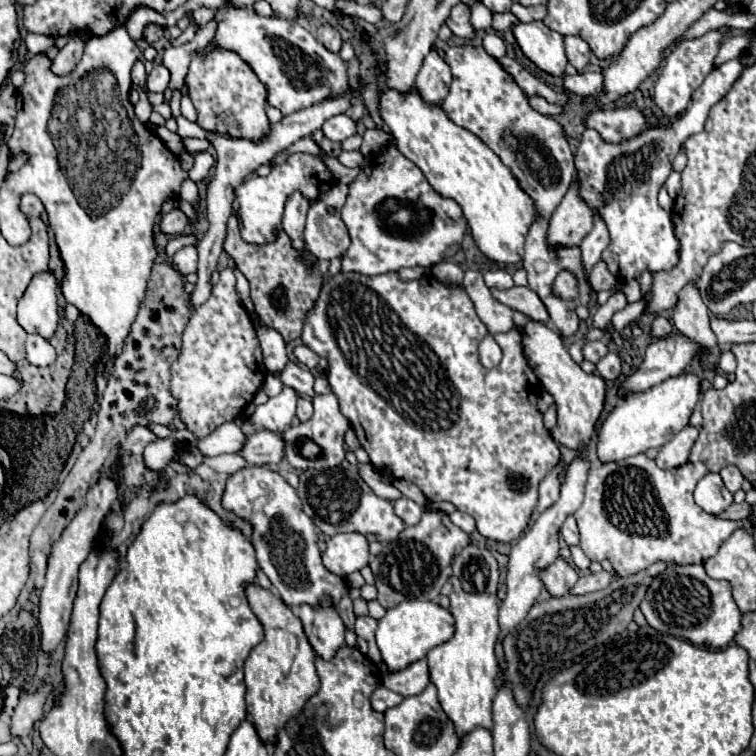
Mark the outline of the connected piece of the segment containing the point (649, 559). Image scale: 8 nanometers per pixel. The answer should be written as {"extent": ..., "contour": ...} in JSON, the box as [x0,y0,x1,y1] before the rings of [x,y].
{"extent":[574,455,752,577],"contour":[[[646,455],[590,469],[584,503],[574,513],[580,529],[580,547],[592,561],[608,559],[620,577],[634,575],[660,561],[682,565],[706,562],[734,529],[752,529],[748,519],[724,521],[694,503],[694,487],[706,473],[704,463],[660,469]]]}

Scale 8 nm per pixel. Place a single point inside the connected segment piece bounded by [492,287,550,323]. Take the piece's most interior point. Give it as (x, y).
(522, 299)

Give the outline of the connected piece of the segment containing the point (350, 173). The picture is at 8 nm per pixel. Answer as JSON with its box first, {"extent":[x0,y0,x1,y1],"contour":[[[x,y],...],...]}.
{"extent":[324,155,362,185],"contour":[[[324,155],[324,161],[326,161],[326,165],[332,169],[332,173],[334,173],[336,181],[346,183],[346,185],[348,185],[348,183],[352,183],[352,181],[362,173],[362,167],[348,169],[348,167],[340,165],[340,163],[338,163],[338,159],[334,159],[334,157],[326,157],[326,155]]]}

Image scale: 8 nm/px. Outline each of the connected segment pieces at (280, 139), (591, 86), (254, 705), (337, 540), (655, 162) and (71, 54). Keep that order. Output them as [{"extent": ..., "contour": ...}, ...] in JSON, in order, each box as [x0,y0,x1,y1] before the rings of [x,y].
[{"extent":[176,81,364,309],"contour":[[[358,81],[358,87],[350,87],[338,95],[330,95],[326,99],[322,99],[320,103],[314,103],[306,109],[300,109],[292,115],[286,115],[282,117],[280,123],[272,123],[270,129],[262,135],[260,141],[250,141],[250,139],[224,139],[224,137],[212,137],[208,135],[202,127],[198,127],[196,123],[184,119],[184,117],[176,117],[176,123],[178,123],[178,135],[180,137],[198,137],[198,139],[208,139],[214,147],[216,147],[216,153],[220,155],[220,167],[216,167],[216,177],[210,181],[208,185],[208,223],[210,223],[210,229],[208,233],[204,235],[204,239],[198,243],[198,255],[200,255],[200,261],[198,261],[198,281],[196,281],[196,289],[192,291],[190,295],[190,309],[198,309],[208,297],[210,297],[210,291],[212,291],[212,283],[210,283],[210,275],[212,271],[216,269],[216,263],[218,263],[218,257],[222,253],[222,243],[224,243],[224,237],[226,237],[226,219],[228,215],[232,213],[232,197],[234,197],[234,189],[242,183],[244,177],[248,177],[252,171],[256,171],[260,165],[270,165],[270,161],[282,153],[284,149],[288,149],[292,143],[296,143],[298,139],[302,137],[310,137],[314,131],[318,131],[326,119],[334,117],[334,115],[340,115],[344,113],[352,103],[354,97],[362,97],[362,91],[364,91],[364,83]]]},{"extent":[564,71,604,95],"contour":[[[592,71],[564,75],[564,87],[576,95],[600,95],[604,87],[604,79],[602,73],[592,73]]]},{"extent":[244,585,320,745],"contour":[[[260,585],[246,587],[246,595],[254,615],[264,627],[264,641],[250,651],[244,663],[248,717],[254,723],[262,743],[274,745],[278,741],[278,731],[290,719],[298,717],[298,711],[302,711],[310,695],[318,693],[320,681],[314,669],[316,655],[304,635],[300,619],[280,597]]]},{"extent":[322,533,368,577],"contour":[[[338,533],[328,539],[326,551],[322,553],[324,567],[340,577],[360,571],[368,565],[368,543],[360,533]]]},{"extent":[576,59,744,281],"contour":[[[732,59],[716,67],[706,81],[694,91],[688,111],[678,117],[656,117],[652,109],[642,109],[648,127],[622,143],[606,143],[598,131],[586,129],[576,151],[576,183],[582,199],[590,203],[596,217],[606,219],[610,245],[602,253],[602,261],[618,281],[638,279],[644,271],[670,271],[678,265],[678,237],[674,235],[672,215],[658,203],[658,191],[672,171],[672,159],[678,155],[684,141],[702,131],[712,105],[716,105],[732,87],[744,65]]]},{"extent":[52,35,84,75],"contour":[[[72,35],[70,41],[58,51],[58,55],[56,55],[54,63],[52,63],[52,71],[56,75],[70,73],[76,67],[76,63],[80,61],[82,51],[84,51],[84,41],[78,35]]]}]

